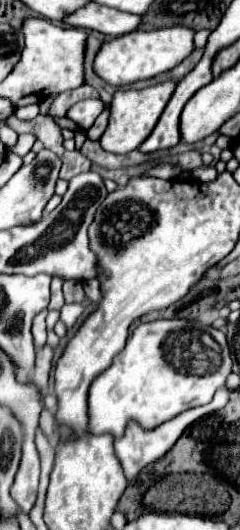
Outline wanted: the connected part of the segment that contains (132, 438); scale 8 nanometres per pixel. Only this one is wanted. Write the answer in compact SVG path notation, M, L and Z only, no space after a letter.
M210 402L210 404L206 404L206 406L186 410L186 412L178 414L176 418L168 420L166 424L162 424L162 426L150 430L150 432L144 432L140 426L130 424L130 426L126 428L126 434L124 434L120 440L114 442L114 450L116 450L116 456L118 456L118 460L120 460L120 464L122 464L122 470L124 470L126 480L128 480L128 482L136 480L144 466L156 464L160 458L164 458L164 456L172 450L172 446L178 442L178 438L184 434L184 430L186 430L194 420L198 420L198 418L202 418L202 416L206 416L206 414L210 414L210 412L214 412L214 410L218 410L218 408L220 408L220 404Z

